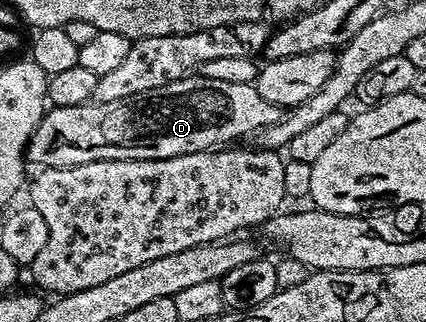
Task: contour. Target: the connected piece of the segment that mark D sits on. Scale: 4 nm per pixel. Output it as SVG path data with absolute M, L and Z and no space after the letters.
M188 76L177 80L173 84L165 84L161 88L153 88L149 92L141 92L137 96L129 96L125 100L113 100L112 102L96 102L94 100L86 106L74 106L73 108L51 108L44 113L43 119L37 124L31 139L27 141L25 158L28 163L36 162L36 167L49 166L76 166L77 164L89 164L101 160L161 160L173 156L185 156L189 152L201 152L226 147L234 138L243 138L246 134L258 135L265 128L277 124L284 116L284 107L277 104L269 104L269 100L261 97L261 92L250 82L230 82L227 78L199 78L200 76Z

